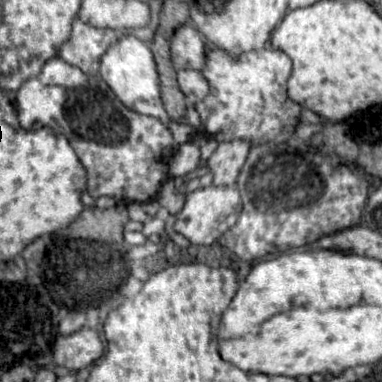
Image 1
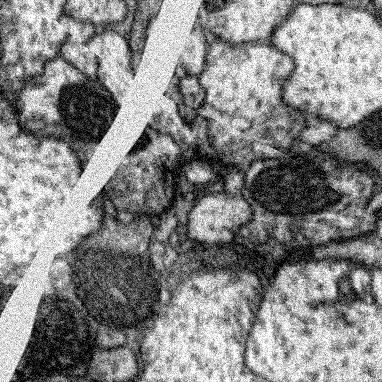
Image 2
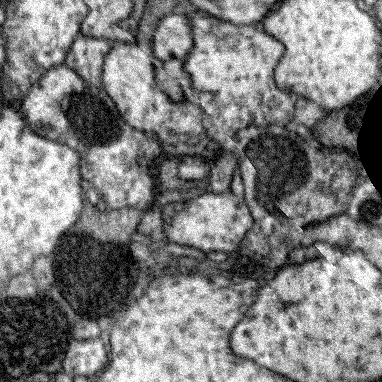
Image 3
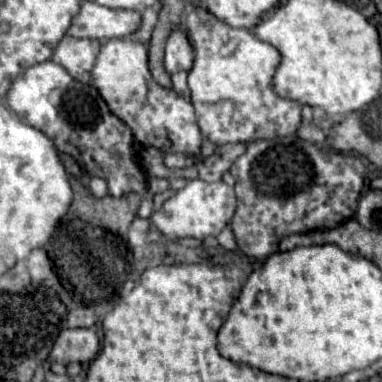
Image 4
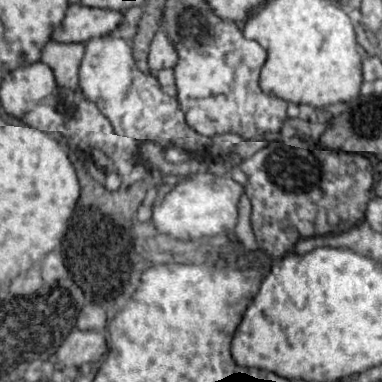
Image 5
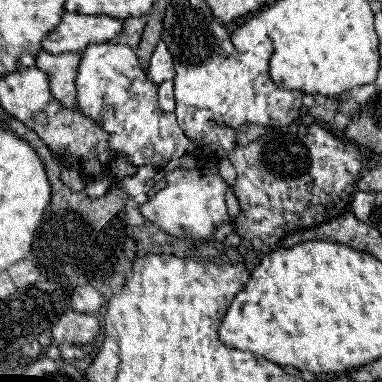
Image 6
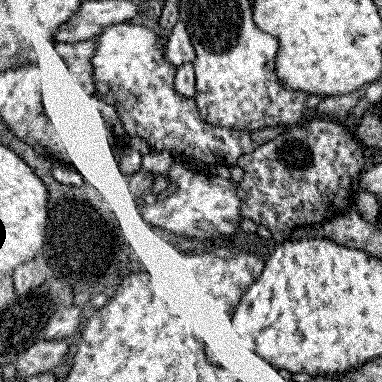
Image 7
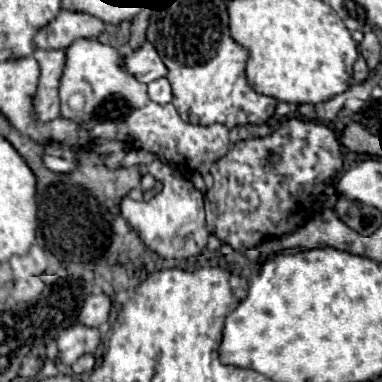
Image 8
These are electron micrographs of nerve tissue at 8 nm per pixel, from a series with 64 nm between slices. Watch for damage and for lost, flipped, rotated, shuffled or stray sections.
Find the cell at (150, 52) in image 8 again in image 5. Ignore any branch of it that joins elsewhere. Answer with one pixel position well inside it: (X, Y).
(163, 56)

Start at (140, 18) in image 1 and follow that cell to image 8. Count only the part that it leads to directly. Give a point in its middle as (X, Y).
(68, 27)

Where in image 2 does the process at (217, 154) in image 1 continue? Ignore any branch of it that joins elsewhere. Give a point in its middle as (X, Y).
(233, 180)

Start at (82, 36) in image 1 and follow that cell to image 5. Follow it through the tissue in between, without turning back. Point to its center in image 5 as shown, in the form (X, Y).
(64, 59)

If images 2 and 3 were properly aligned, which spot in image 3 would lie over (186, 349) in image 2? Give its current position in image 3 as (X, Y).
(162, 338)

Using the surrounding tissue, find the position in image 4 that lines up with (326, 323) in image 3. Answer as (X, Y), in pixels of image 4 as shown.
(316, 312)

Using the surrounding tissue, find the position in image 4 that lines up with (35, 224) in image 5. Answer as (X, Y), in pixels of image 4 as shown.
(18, 222)

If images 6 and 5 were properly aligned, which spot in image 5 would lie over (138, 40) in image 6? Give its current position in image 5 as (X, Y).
(130, 32)

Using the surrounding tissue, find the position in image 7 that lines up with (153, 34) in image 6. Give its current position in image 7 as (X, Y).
(174, 14)

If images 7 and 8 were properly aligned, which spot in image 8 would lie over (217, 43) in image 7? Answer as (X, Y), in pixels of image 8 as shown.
(193, 56)

